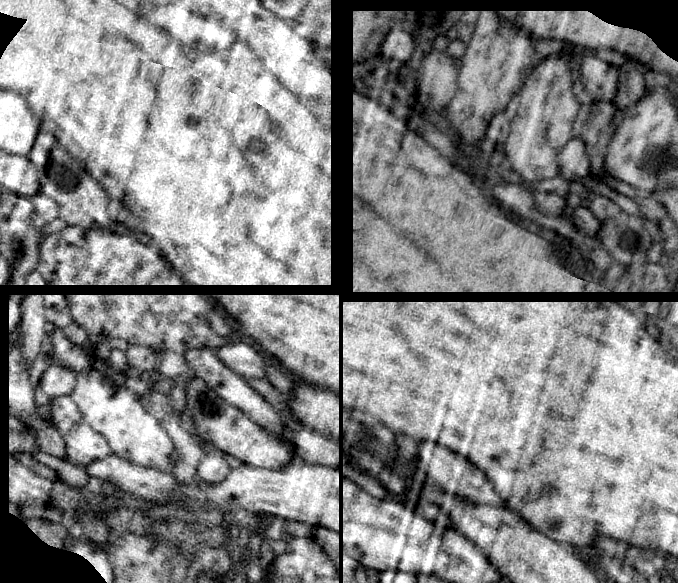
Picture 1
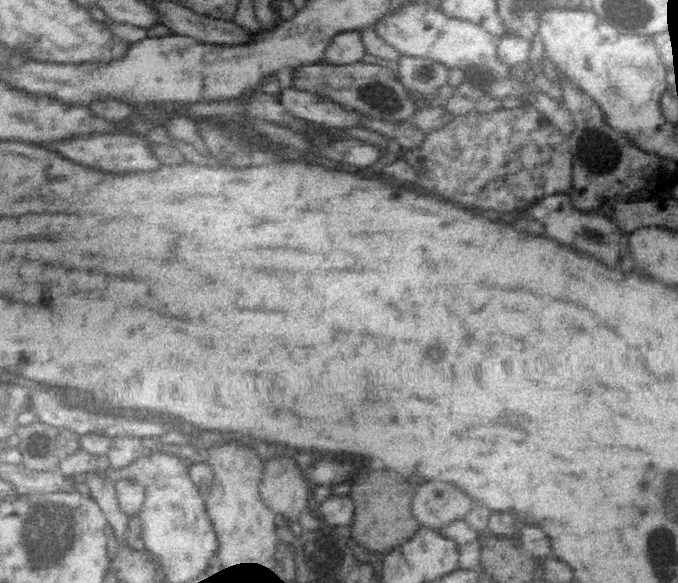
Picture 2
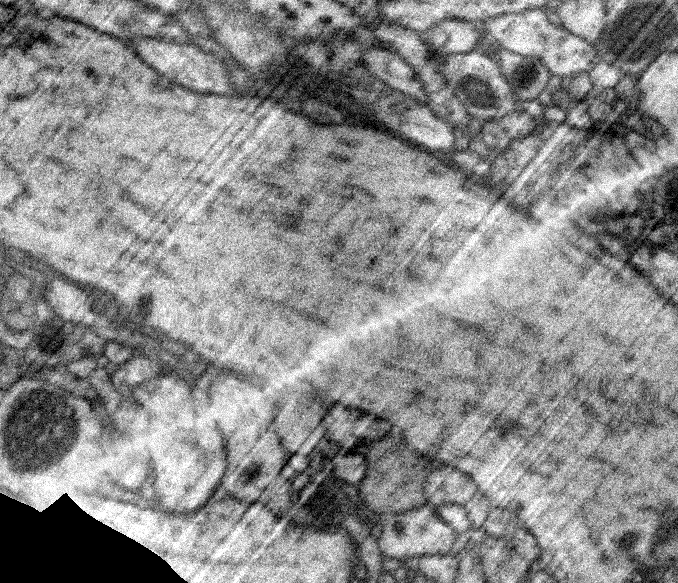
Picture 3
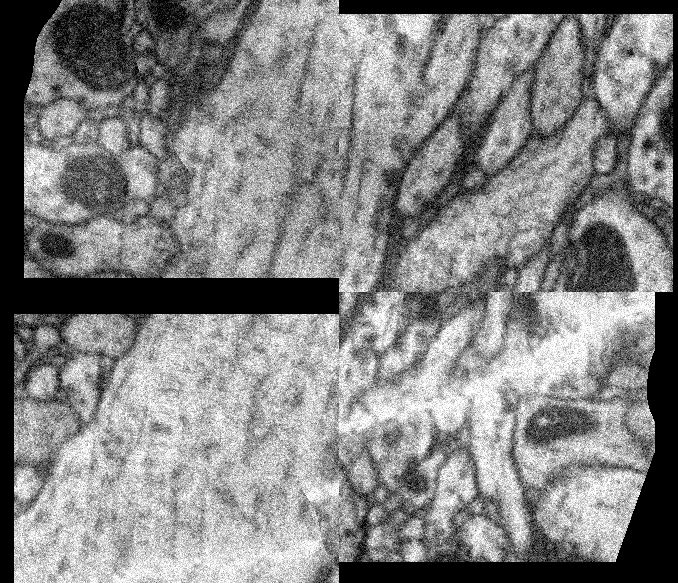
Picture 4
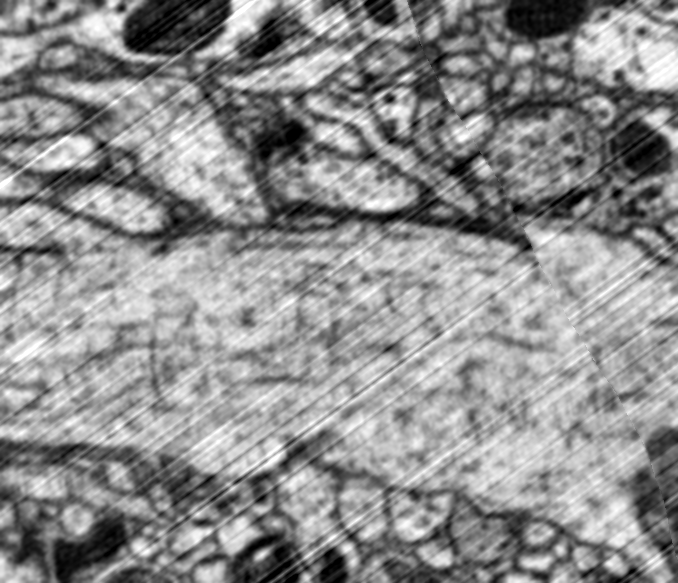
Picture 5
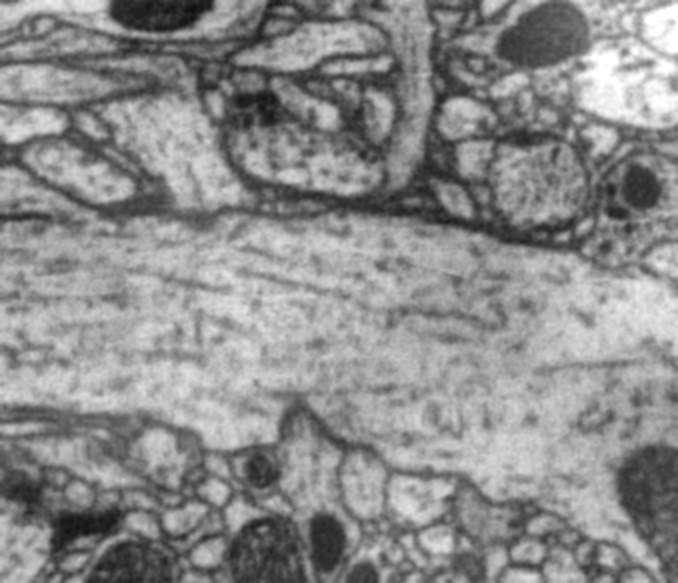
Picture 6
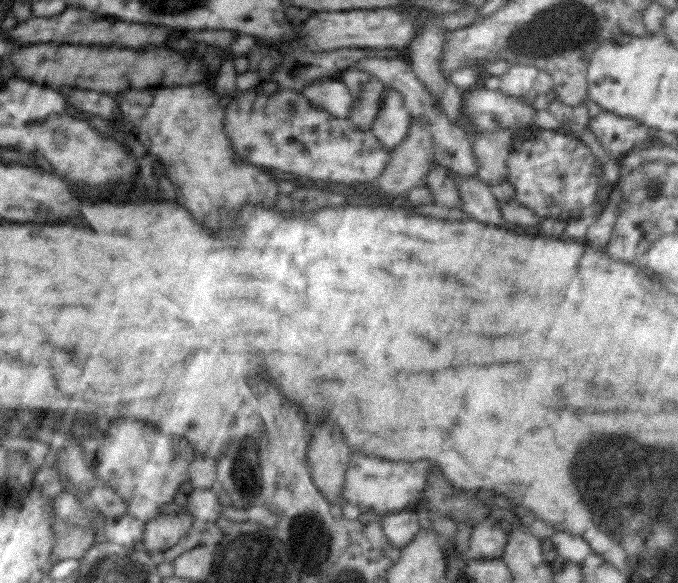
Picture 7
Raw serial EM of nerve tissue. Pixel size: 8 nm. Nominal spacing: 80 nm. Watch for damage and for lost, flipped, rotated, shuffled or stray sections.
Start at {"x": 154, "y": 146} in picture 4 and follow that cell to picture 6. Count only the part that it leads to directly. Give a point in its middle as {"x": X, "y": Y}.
{"x": 179, "y": 521}

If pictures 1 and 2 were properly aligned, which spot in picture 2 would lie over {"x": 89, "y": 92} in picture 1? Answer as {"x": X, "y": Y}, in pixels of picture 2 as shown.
{"x": 604, "y": 320}

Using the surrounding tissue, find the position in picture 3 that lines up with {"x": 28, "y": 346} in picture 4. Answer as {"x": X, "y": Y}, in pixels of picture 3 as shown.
{"x": 316, "y": 483}

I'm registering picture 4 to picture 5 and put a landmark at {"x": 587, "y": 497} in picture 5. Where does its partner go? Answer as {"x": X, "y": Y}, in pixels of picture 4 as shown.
{"x": 44, "y": 548}

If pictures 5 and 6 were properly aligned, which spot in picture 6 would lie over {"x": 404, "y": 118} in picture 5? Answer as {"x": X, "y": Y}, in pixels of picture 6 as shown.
{"x": 386, "y": 103}

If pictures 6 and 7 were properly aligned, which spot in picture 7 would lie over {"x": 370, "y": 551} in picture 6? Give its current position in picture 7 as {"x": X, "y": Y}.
{"x": 354, "y": 563}

